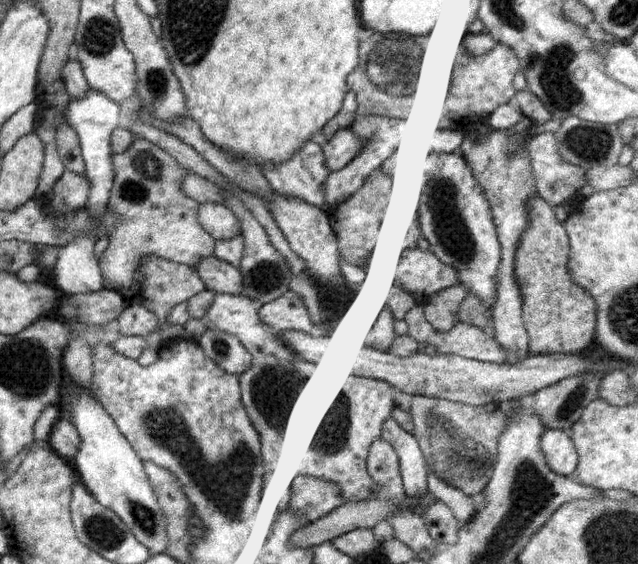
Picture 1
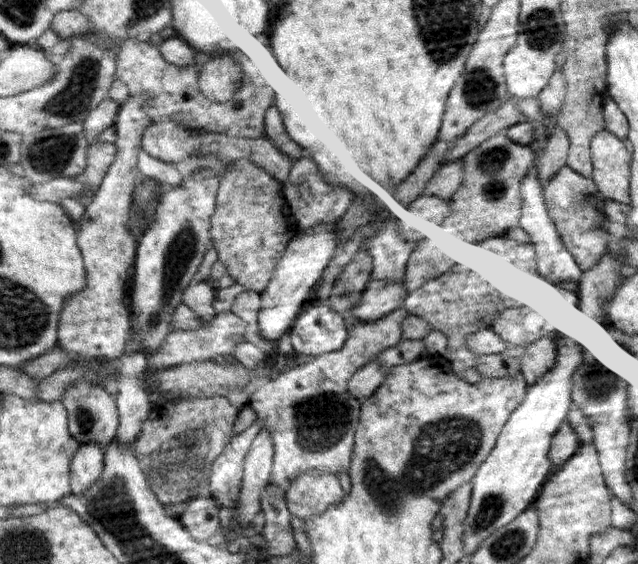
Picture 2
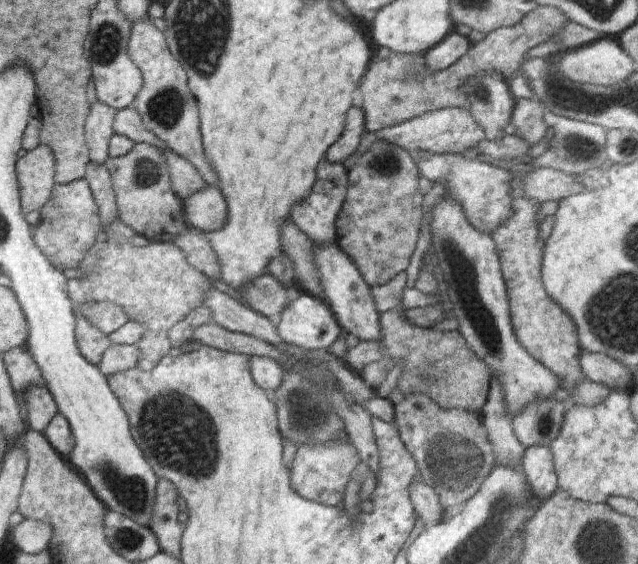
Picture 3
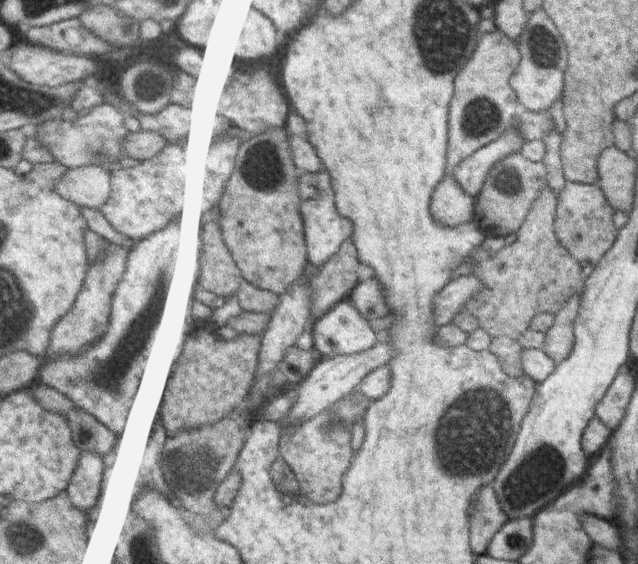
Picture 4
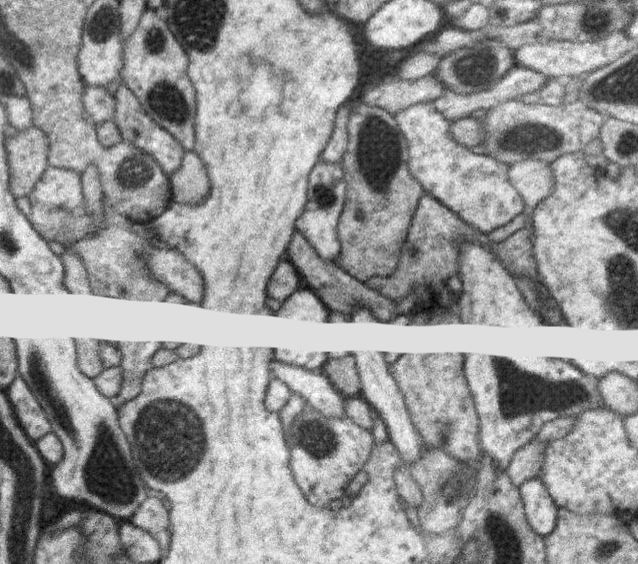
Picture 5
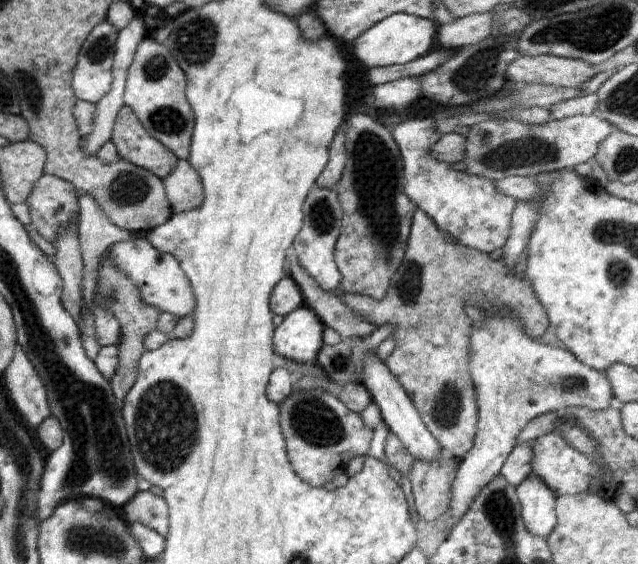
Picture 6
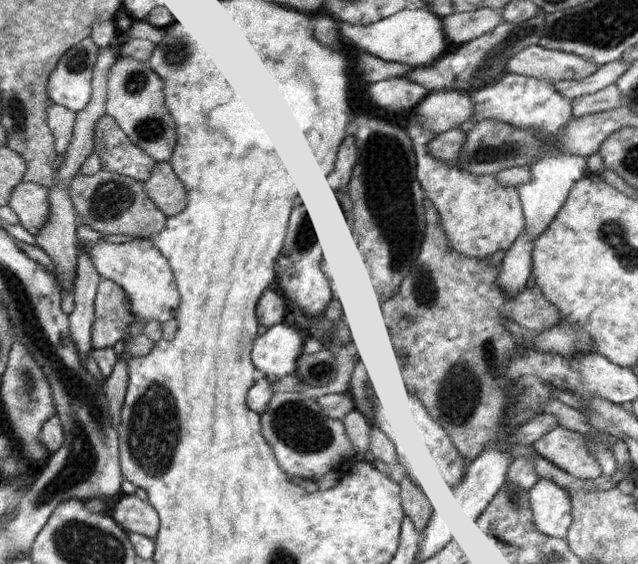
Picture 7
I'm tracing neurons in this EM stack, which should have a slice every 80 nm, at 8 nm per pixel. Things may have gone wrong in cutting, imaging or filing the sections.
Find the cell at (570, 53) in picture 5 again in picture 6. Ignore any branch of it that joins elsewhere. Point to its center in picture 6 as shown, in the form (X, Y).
(549, 70)

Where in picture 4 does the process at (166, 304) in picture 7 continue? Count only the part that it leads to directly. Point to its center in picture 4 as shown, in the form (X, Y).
(445, 307)

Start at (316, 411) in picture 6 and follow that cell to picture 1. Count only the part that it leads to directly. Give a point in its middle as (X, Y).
(315, 499)

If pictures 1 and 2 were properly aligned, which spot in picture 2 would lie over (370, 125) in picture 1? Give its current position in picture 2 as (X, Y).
(247, 138)

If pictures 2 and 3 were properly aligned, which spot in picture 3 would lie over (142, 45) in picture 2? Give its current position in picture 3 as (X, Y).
(489, 39)

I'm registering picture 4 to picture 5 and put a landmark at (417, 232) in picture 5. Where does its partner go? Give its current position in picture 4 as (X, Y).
(227, 251)

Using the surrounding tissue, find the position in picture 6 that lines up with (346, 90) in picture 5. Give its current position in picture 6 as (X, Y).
(346, 106)

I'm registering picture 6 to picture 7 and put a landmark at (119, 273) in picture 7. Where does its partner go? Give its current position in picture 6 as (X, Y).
(125, 270)

